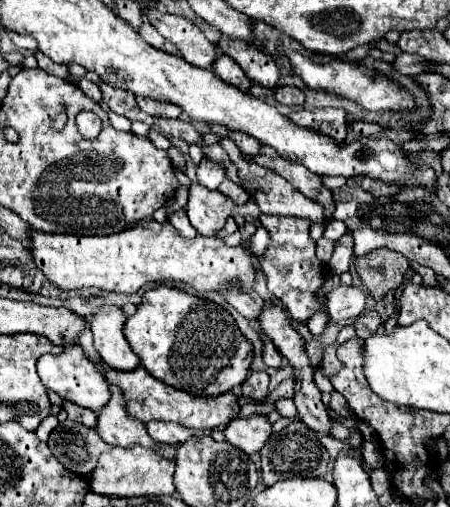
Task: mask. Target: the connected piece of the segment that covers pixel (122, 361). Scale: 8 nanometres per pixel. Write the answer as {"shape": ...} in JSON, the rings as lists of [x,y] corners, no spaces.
{"shape":[[[105,305],[91,317],[91,331],[95,337],[95,349],[101,359],[121,371],[135,369],[141,361],[129,347],[123,327],[125,327],[125,313],[119,307]]]}

